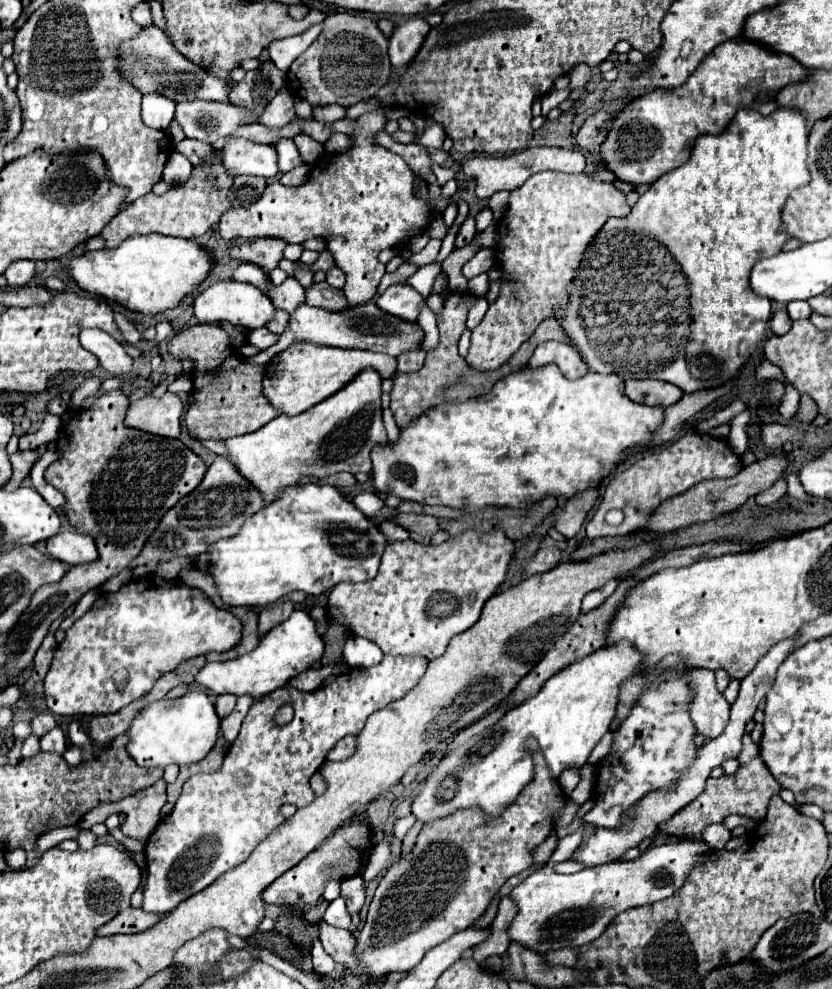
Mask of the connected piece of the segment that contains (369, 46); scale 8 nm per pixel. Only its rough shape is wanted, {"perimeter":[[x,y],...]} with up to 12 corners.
{"perimeter":[[333,13],[287,89],[351,107],[391,77],[373,19]]}

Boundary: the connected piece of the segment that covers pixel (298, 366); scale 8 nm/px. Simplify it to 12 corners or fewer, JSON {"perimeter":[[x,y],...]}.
{"perimeter":[[293,343],[263,377],[263,395],[293,417],[365,367],[397,361],[363,349]]}

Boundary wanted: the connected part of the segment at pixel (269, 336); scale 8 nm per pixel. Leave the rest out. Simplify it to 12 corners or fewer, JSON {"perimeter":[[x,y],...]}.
{"perimeter":[[255,329],[247,335],[249,345],[259,351],[277,343],[277,337],[267,329]]}

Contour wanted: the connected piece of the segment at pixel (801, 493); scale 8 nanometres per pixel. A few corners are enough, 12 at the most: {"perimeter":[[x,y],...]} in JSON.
{"perimeter":[[786,472],[787,492],[800,500],[808,497],[796,474]]}

